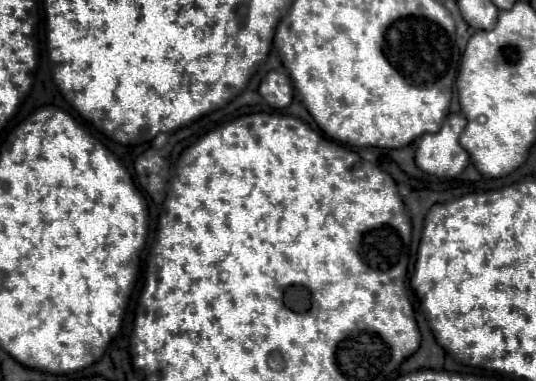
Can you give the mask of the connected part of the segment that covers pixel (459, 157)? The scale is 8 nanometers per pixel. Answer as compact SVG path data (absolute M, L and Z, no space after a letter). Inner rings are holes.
M450 113L438 133L426 133L417 141L416 165L436 177L456 177L468 163L470 155L460 145L460 133L466 127L462 113Z

